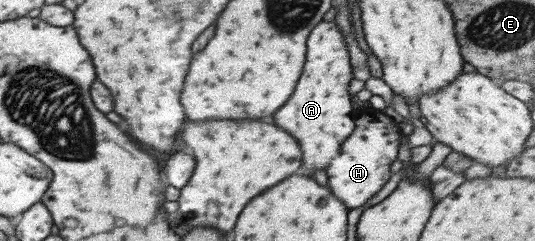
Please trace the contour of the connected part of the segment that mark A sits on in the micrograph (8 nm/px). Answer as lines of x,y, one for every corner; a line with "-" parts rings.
320,20
316,23
316,27
310,31
308,39
306,39
306,63
302,67
302,73
296,81
296,85
292,90
292,95
288,97
288,101
280,107
280,111
274,113
274,123
276,127
280,127
282,131
286,131
290,137
296,139
300,151
302,151
302,163
306,163
306,171
302,171
302,175
312,177
314,171
324,171
326,165
340,153
340,145
342,141
352,133
357,119
352,104
350,104
350,95
348,93
348,82
352,78
352,67
350,67
350,57
348,57
348,49
344,43
344,37
338,29
338,25
334,21

